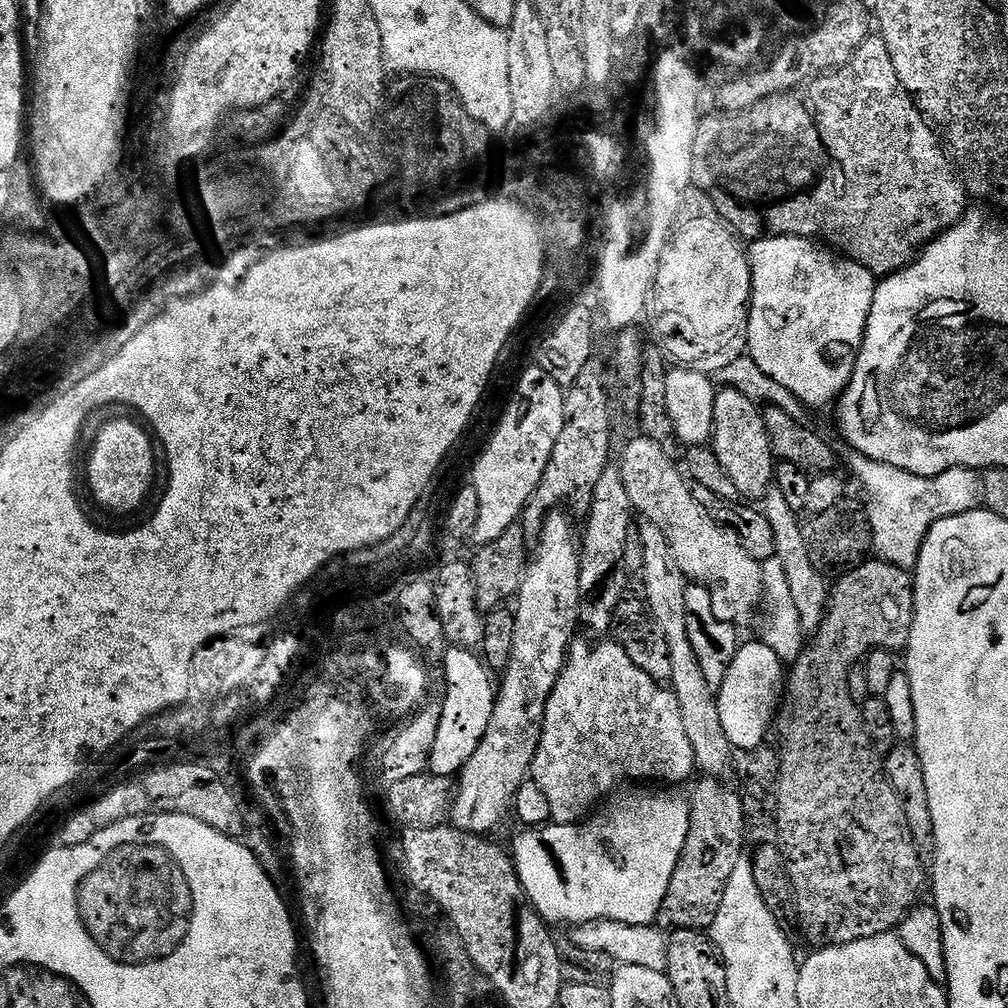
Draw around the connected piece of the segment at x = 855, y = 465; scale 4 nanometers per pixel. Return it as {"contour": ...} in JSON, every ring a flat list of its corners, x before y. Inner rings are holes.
{"contour":[[849,451,847,455,851,472,860,475,861,487,872,496,872,520,878,532,878,546,884,555,900,564,917,560,921,544,937,520,985,507,984,477,975,468,951,468,940,475,916,480,908,471,868,459,861,452]]}

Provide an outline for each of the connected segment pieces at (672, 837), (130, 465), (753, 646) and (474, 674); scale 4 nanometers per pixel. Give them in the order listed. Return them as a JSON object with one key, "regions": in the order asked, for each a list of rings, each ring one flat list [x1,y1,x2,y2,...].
{"regions":[[[628,786,623,790,617,791,615,795,613,795,611,799,599,809,599,811,589,815,583,822,574,824,548,822,543,826,536,826,531,830,524,830,526,832,522,833,516,840,514,861,516,872,520,876,521,886,524,887,524,892,528,896,529,903,535,908,536,912,539,913,540,919,552,926,555,926,554,924,579,926,584,924,594,924,601,921,651,925,660,915,660,907,666,898,666,894,670,890,670,878,674,878,674,870,678,866,680,855,686,846,686,840,692,826,692,805,689,797,687,795,679,796,676,792,679,791,669,790,664,786]],[[126,418,112,420,101,428,88,460,88,486,102,507,132,512,145,502,156,472,156,456,149,437,146,428]],[[756,640,738,648,717,695,722,728,735,749,752,750,765,740,771,726,773,729,785,687,786,668,772,647]],[[452,646,445,654,446,682,449,692,446,694,442,720,438,723,437,737,434,741,430,768,435,775,455,777,464,769,464,764,478,750,490,718,496,705,497,685,492,684,493,673,489,665,475,656,471,648]]]}

